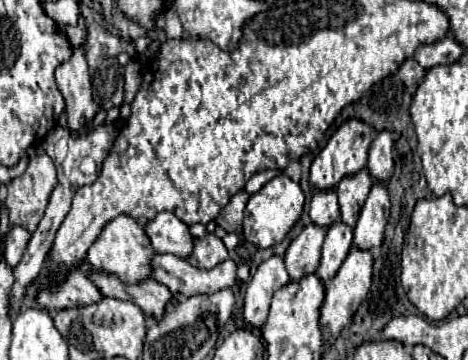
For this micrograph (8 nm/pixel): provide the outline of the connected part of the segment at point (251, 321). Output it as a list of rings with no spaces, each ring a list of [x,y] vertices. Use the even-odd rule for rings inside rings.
[[[271,256],[269,260],[259,264],[253,280],[247,286],[245,308],[243,308],[245,326],[251,328],[255,336],[259,334],[261,326],[267,320],[273,294],[285,284],[289,284],[289,276],[281,256]]]

